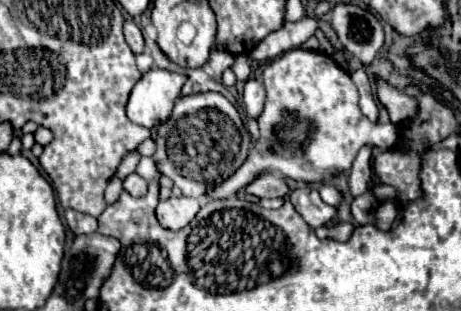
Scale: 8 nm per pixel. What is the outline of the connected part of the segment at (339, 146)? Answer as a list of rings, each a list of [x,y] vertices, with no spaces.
[[[292,49],[282,57],[274,59],[270,65],[266,65],[262,73],[262,81],[266,87],[266,105],[258,119],[260,139],[252,145],[250,155],[246,163],[240,167],[240,171],[236,171],[232,179],[226,179],[220,187],[216,187],[216,191],[210,193],[212,197],[234,197],[256,175],[264,171],[280,171],[290,179],[306,181],[306,183],[326,181],[332,175],[350,169],[356,159],[356,153],[364,145],[372,145],[380,149],[392,149],[396,145],[396,125],[378,125],[378,123],[372,123],[366,115],[362,115],[358,107],[358,89],[352,83],[350,75],[324,53]]]

